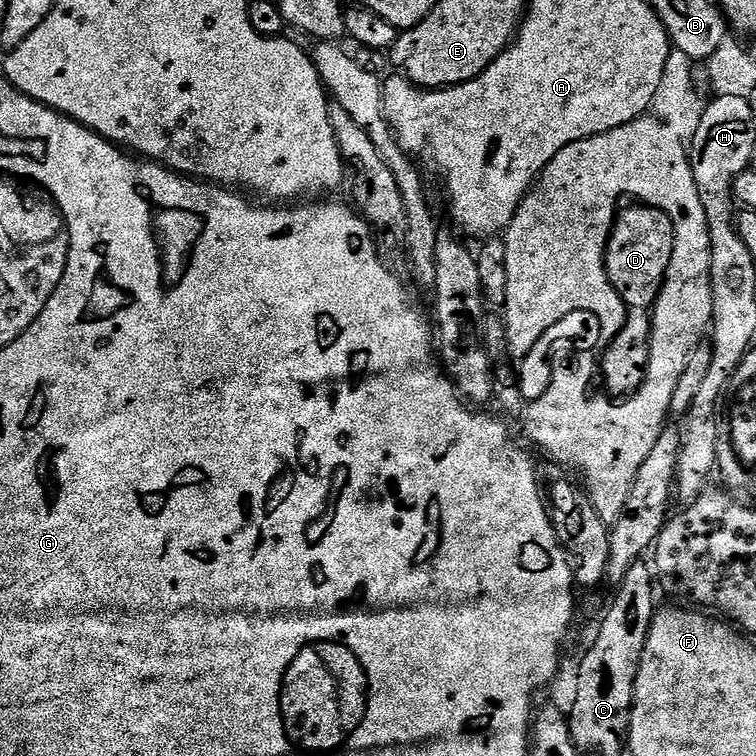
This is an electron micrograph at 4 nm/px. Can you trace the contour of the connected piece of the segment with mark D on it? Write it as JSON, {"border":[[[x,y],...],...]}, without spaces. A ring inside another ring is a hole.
{"border":[[[632,204],[618,213],[616,224],[607,248],[607,276],[631,309],[618,335],[605,347],[600,362],[600,372],[606,382],[607,393],[614,398],[627,398],[644,384],[645,370],[649,364],[649,342],[652,334],[651,309],[667,276],[670,258],[673,256],[673,224],[666,213],[648,205]]]}

